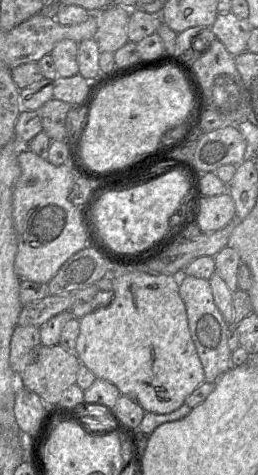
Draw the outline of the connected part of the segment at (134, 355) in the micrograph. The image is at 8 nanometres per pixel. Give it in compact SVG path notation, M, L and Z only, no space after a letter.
M131 272L113 277L112 286L114 297L108 306L78 318L80 332L74 353L96 378L114 384L120 395L133 398L145 413L171 413L205 382L202 363L191 337L185 304L179 296L179 277Z

